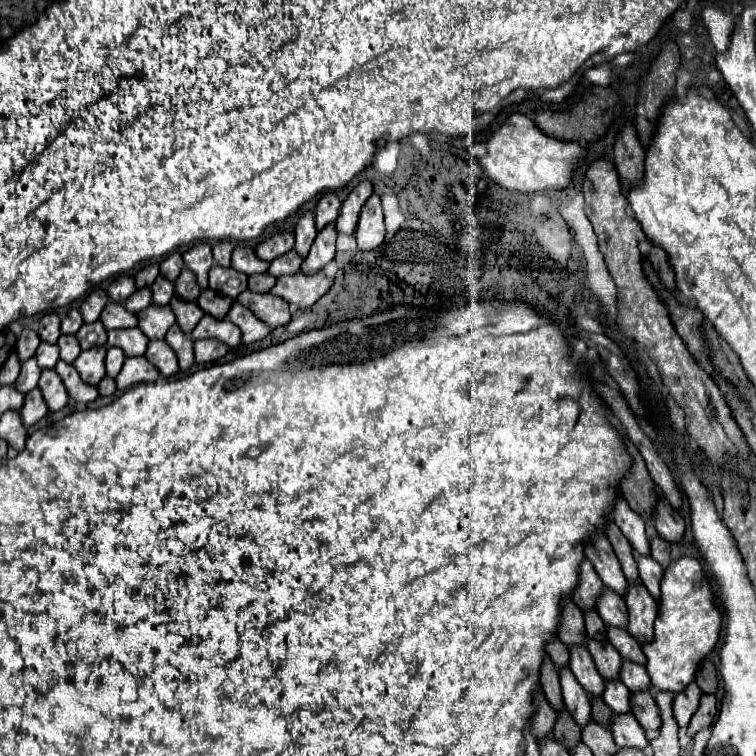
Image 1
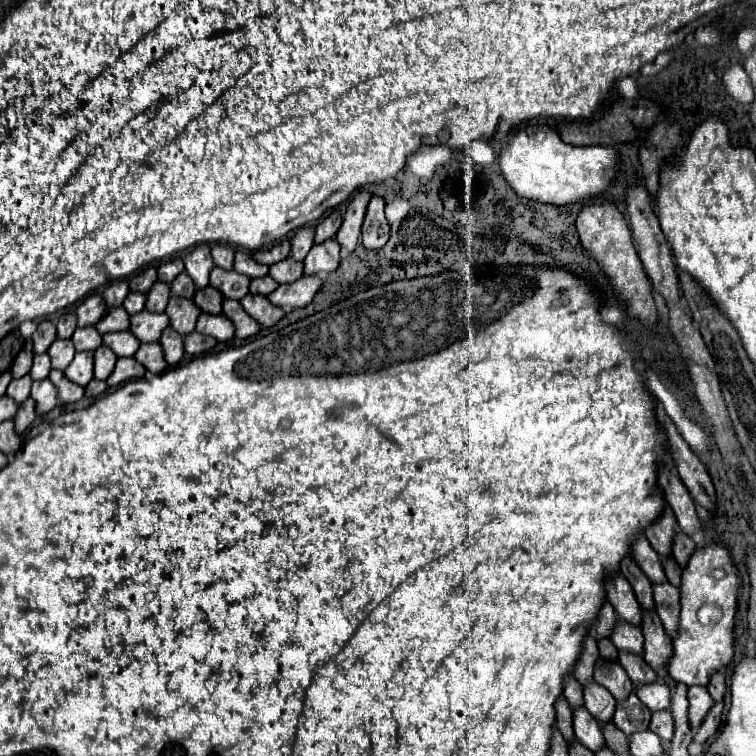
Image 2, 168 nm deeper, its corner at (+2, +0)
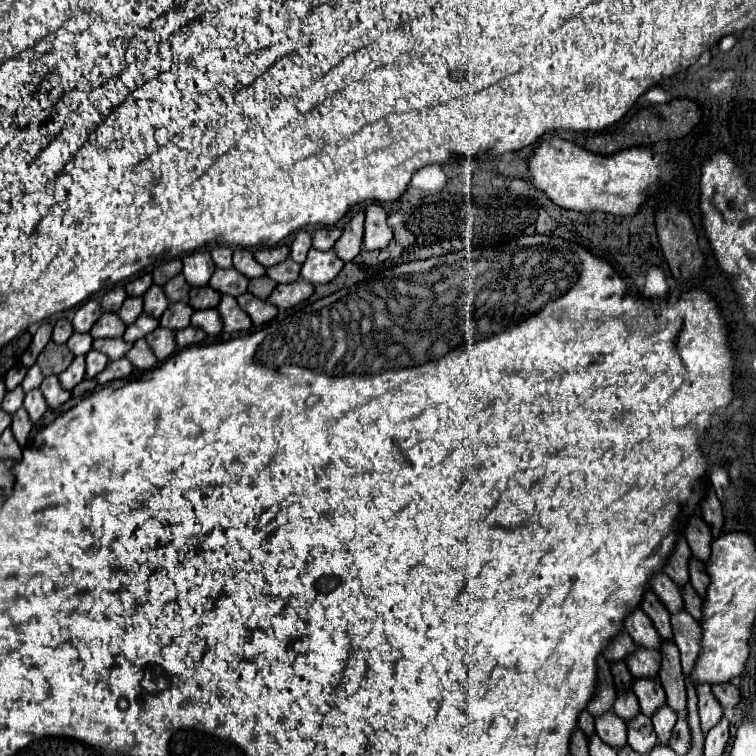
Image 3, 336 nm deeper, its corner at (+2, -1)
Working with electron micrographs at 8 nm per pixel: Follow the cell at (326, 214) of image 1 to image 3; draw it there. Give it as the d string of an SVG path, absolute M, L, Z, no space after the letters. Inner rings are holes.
M323 226L313 234L313 248L319 250L331 250L333 244L339 240L341 230L337 226Z

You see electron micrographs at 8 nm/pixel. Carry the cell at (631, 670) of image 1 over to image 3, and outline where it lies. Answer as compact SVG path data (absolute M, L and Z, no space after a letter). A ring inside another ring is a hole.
M663 706L663 708L659 708L659 712L655 712L655 716L653 716L651 720L653 720L655 732L657 732L657 736L659 736L659 742L661 742L661 744L669 744L673 726L675 726L675 722L677 722L675 712L671 712L671 708Z

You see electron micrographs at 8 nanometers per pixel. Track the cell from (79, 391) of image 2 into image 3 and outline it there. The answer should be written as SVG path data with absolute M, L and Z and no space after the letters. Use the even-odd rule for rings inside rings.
M49 376L49 378L45 378L43 384L39 386L39 390L43 392L43 396L45 396L49 408L57 408L57 406L61 406L63 402L67 402L67 400L71 398L71 392L63 390L63 388L59 386L57 376Z

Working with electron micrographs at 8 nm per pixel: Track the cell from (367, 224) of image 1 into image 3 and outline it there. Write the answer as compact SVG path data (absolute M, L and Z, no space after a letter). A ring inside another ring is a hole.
M367 206L365 210L365 238L363 244L367 250L381 250L393 238L391 228L387 226L387 214L379 206Z

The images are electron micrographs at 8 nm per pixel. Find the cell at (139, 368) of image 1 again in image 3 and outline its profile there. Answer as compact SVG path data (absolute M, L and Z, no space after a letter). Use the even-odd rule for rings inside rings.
M121 358L121 360L109 362L107 368L95 376L95 380L99 384L107 384L107 382L113 382L113 380L119 380L119 378L127 378L131 374L131 370L133 370L131 362L127 358Z

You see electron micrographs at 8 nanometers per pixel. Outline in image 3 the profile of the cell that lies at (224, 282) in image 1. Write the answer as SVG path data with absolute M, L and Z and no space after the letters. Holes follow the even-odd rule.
M217 268L209 280L211 288L215 288L221 294L229 294L233 298L247 292L247 284L249 284L249 280L241 272L237 272L235 268L229 268L229 270Z

